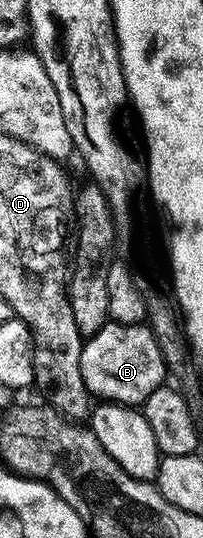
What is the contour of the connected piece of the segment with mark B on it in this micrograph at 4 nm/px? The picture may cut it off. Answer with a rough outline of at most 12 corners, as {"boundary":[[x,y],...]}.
{"boundary":[[104,324],[84,340],[89,393],[140,406],[165,383],[144,324]]}

